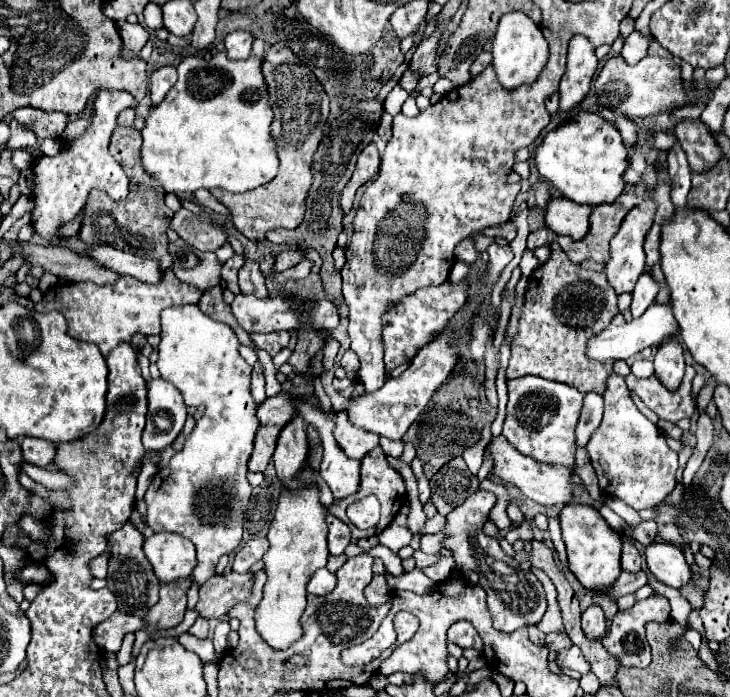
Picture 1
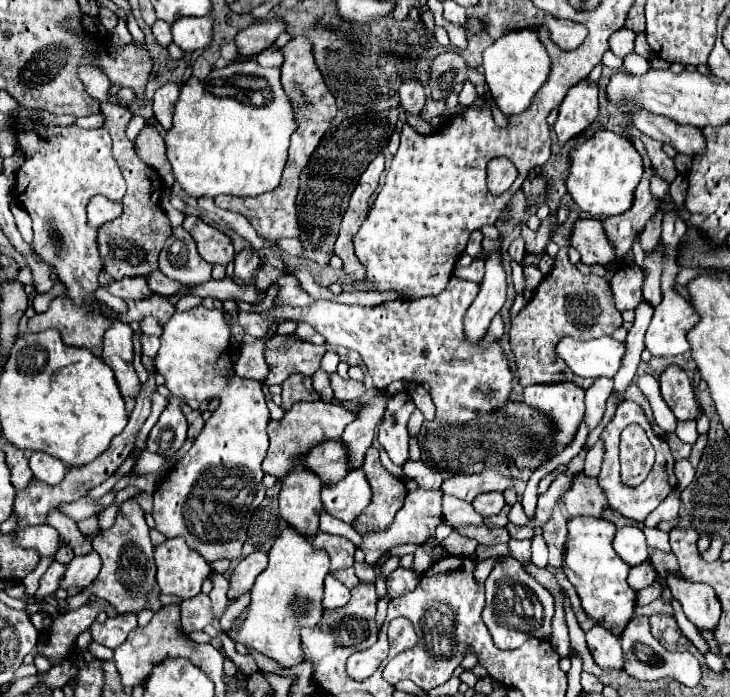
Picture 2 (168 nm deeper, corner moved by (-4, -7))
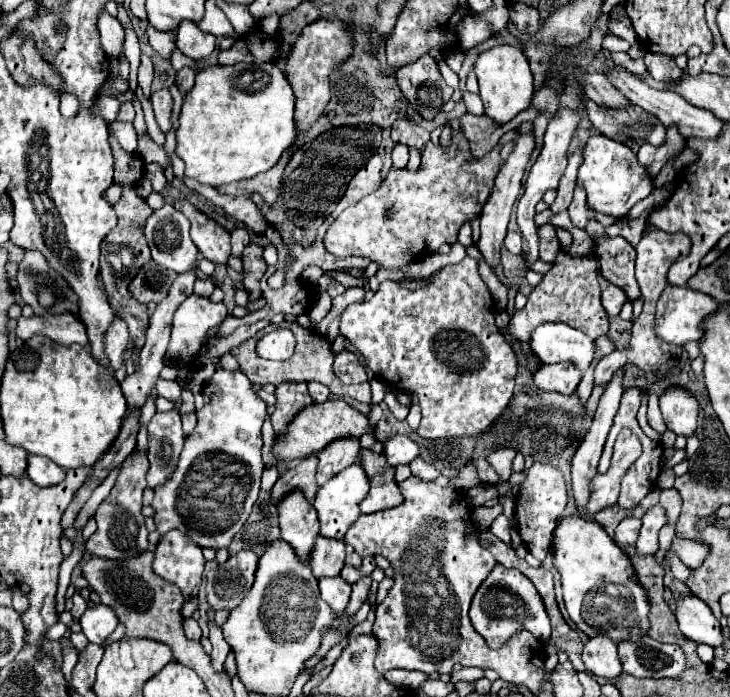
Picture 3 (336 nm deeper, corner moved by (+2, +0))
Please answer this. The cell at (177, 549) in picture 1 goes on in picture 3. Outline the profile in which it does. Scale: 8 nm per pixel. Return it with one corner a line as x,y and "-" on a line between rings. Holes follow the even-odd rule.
166,532
154,550
154,574
170,584
176,584
184,598
196,596
204,572
202,548
192,540
186,540
182,532

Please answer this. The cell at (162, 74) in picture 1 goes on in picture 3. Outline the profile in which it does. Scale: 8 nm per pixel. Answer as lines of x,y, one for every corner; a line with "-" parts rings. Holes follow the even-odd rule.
166,88
152,92
150,102
154,106
154,114
156,114
156,122
160,126
162,132
170,130
170,116
172,116
172,96

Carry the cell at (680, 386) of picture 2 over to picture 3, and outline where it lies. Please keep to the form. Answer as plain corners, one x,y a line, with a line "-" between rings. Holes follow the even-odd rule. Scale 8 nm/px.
670,386
660,396
660,410
666,426
682,436
690,436
696,430
698,400
682,386

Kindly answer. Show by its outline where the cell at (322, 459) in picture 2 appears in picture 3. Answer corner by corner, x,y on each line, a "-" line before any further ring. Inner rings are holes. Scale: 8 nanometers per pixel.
310,454
308,458
300,460
292,470
284,472
284,476
280,476
272,488
272,500
274,504
278,504
278,500
292,492
292,490
302,490
304,496
312,502
316,492
318,492
318,484
316,484
316,468
318,468
318,454

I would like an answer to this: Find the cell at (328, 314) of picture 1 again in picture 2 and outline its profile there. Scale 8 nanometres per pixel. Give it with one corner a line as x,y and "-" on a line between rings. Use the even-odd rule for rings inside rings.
452,277
448,287
434,297
396,299
376,307
316,301
310,307
286,305
266,313
240,313
238,321
248,335
262,339
266,337
268,325
274,321
306,321
326,337
328,345
360,353
374,387
384,389
398,379
430,385
436,421
442,425
462,425
480,415
500,411
512,393
514,379
498,341
484,347
482,343
468,343
468,339
464,339
464,315
478,291
478,283

